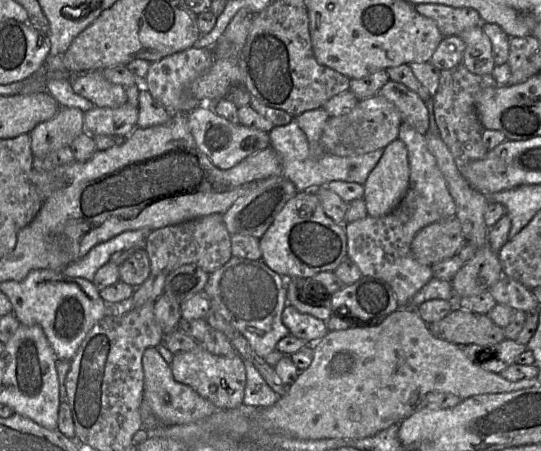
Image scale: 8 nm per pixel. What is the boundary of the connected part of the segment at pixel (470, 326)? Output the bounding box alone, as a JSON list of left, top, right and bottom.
[428,308,505,346]

